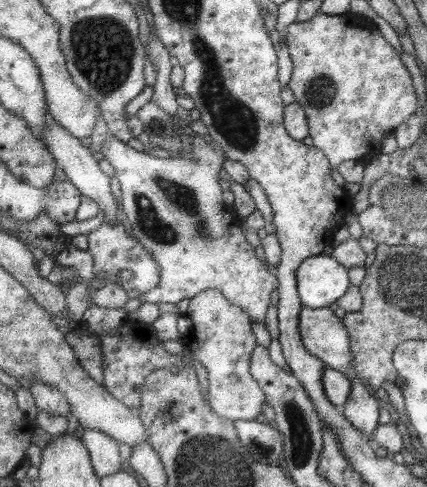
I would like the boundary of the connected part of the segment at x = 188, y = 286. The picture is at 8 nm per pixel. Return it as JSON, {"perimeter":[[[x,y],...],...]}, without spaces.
{"perimeter":[[[107,134],[100,153],[113,167],[120,184],[121,210],[139,244],[153,255],[161,268],[155,288],[139,294],[140,302],[177,304],[208,288],[217,289],[231,304],[239,305],[247,316],[264,324],[268,293],[278,287],[272,271],[255,258],[253,247],[241,234],[239,220],[225,208],[219,186],[219,170],[224,158],[202,136],[191,137],[191,158],[155,158],[137,152]]]}

